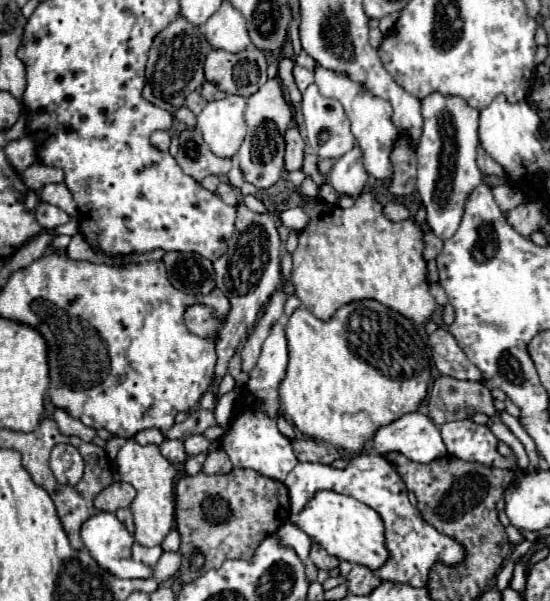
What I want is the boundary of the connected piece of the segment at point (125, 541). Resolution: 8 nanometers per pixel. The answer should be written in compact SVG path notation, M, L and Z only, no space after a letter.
M96 512L82 524L82 540L92 558L104 566L108 572L116 574L118 578L148 578L152 574L150 566L132 560L132 546L134 536L126 530L126 526L112 514L112 512Z

